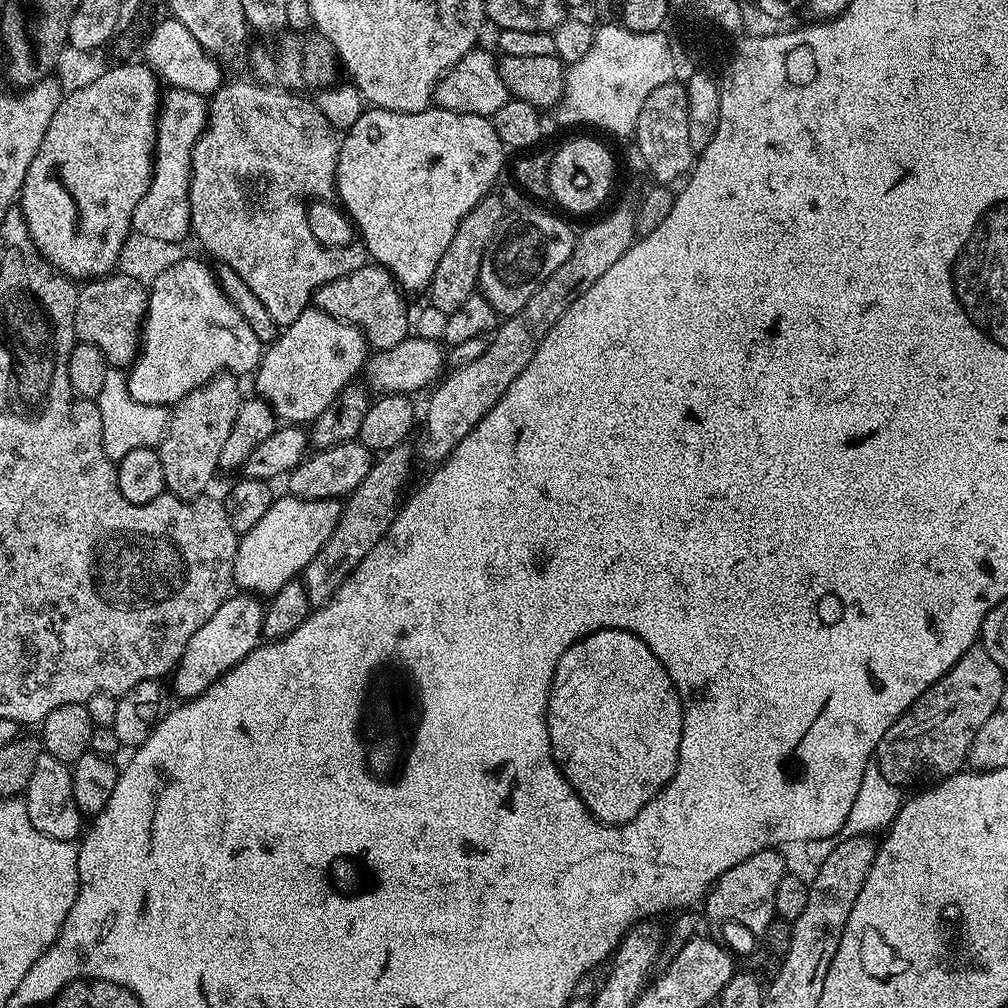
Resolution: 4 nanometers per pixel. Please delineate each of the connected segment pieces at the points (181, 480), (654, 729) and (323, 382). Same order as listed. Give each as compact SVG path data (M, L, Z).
M232 374L218 375L171 405L168 429L158 451L162 458L164 487L179 500L197 500L205 495L212 484L212 475L220 468L222 446L226 446L226 438L230 438L242 399L236 380L239 379Z
M604 628L570 645L552 676L546 718L552 756L560 772L603 824L627 824L676 773L684 721L680 696L669 672L633 632Z
M309 306L304 309L296 321L287 325L277 335L276 341L271 346L263 349L260 357L260 365L256 367L254 379L256 379L255 395L259 399L267 400L273 412L281 421L292 426L304 426L318 418L330 402L336 400L336 396L346 385L353 383L361 375L362 369L370 355L370 345L364 339L363 332L345 320L334 318L326 314L322 309Z

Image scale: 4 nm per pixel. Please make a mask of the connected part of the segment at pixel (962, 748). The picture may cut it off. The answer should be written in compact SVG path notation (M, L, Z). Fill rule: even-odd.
M973 646L970 650L966 650L966 654L962 654L962 658L958 658L958 662L954 662L954 666L950 666L948 673L942 678L938 678L938 682L931 684L912 703L911 708L907 708L899 716L894 722L894 726L890 726L890 730L886 730L882 742L878 742L874 757L882 774L890 782L906 786L906 784L916 784L919 780L939 782L945 776L952 776L961 771L965 767L968 751L974 742L974 734L978 734L978 730L982 730L986 718L990 718L990 714L994 714L994 710L1000 704L1002 694L1006 691L1004 676L1006 676L1005 669L1000 668L998 662L994 662L994 658L990 658L990 654L986 654L986 650L982 646Z

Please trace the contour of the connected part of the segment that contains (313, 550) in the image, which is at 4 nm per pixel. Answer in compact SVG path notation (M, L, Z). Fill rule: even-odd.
M284 494L284 497L273 499L270 510L258 521L257 525L239 537L236 545L236 561L232 579L237 589L260 598L271 598L282 586L297 579L304 568L326 546L330 534L334 534L334 526L338 526L338 518L342 511L340 500L300 500L297 496Z

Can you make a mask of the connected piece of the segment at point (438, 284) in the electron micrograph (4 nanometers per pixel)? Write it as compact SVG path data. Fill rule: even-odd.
M489 194L477 202L474 210L470 210L470 214L462 218L462 222L458 222L458 230L454 230L454 239L450 246L446 246L446 254L442 254L438 270L434 272L434 278L426 289L427 299L434 306L438 306L438 310L446 313L458 310L458 306L462 306L462 302L466 302L466 298L470 298L477 291L482 258L505 218L503 202L496 194Z

